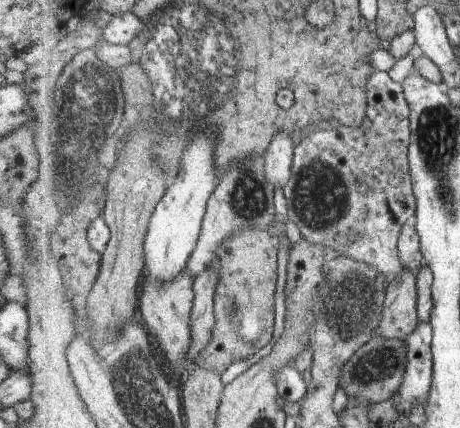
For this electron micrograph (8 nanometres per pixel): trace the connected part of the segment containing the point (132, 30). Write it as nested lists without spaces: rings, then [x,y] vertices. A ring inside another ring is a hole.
[[[132,10],[121,16],[116,16],[102,30],[102,40],[111,45],[131,44],[135,38],[140,38],[147,22],[139,18]]]

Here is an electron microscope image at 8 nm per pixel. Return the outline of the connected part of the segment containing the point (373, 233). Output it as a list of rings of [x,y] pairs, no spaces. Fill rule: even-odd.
[[[377,71],[370,76],[368,88],[368,113],[366,121],[353,128],[337,122],[328,129],[311,132],[294,147],[292,175],[284,188],[288,217],[310,243],[323,245],[341,255],[351,256],[361,262],[377,266],[388,281],[398,277],[405,269],[398,242],[407,218],[416,214],[416,195],[408,159],[411,144],[411,107],[407,102],[403,83],[398,83],[386,72]]]

